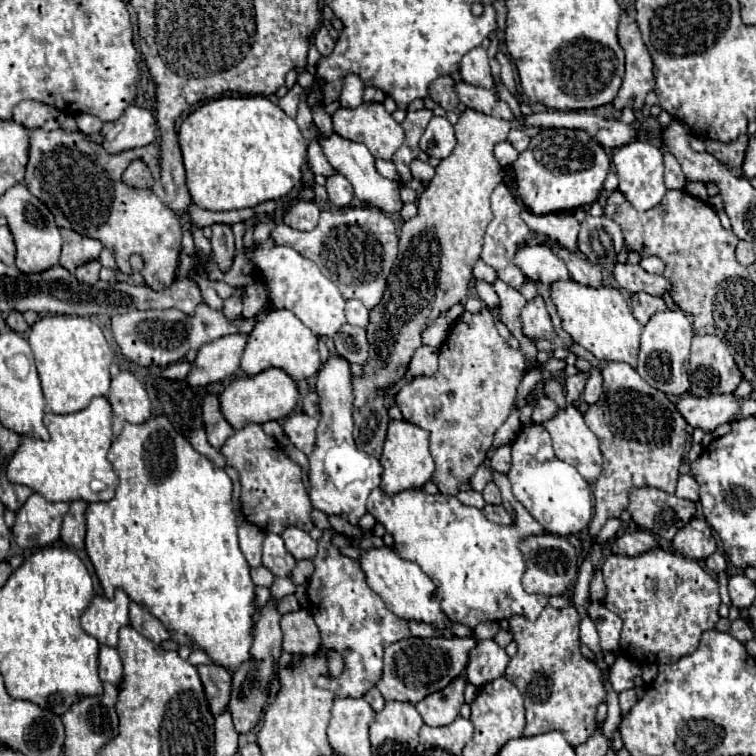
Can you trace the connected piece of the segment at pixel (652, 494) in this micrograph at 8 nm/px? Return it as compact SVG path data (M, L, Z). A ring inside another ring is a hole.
M641 487L629 495L627 511L639 527L651 529L659 537L671 541L675 533L693 519L695 503L653 487Z

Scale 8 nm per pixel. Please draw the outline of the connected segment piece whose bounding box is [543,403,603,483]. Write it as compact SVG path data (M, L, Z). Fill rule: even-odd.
M567 403L565 407L559 407L557 413L555 413L549 421L543 423L543 427L545 427L547 433L551 435L553 451L555 451L555 455L557 455L557 459L561 459L561 461L565 461L565 463L569 463L569 465L573 465L573 467L581 473L581 477L583 477L585 481L593 483L593 481L599 477L599 473L601 473L601 463L603 463L603 459L601 459L601 451L599 451L597 437L595 437L595 435L589 431L589 427L585 425L581 411L579 411L575 405Z

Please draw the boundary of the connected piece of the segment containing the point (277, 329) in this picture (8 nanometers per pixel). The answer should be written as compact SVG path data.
M273 309L263 321L255 325L241 357L241 369L247 375L257 375L271 367L283 369L295 381L305 381L307 377L315 375L321 367L321 359L317 351L317 337L291 311L285 311L285 309Z

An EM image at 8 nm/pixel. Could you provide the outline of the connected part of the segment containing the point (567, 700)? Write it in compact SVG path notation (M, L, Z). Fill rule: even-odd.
M547 605L535 621L521 615L511 617L509 625L517 643L517 655L511 657L505 679L515 683L525 697L527 725L523 735L561 731L573 747L585 743L593 735L597 705L605 701L607 693L603 669L581 655L579 623L581 615L573 605L565 609Z

